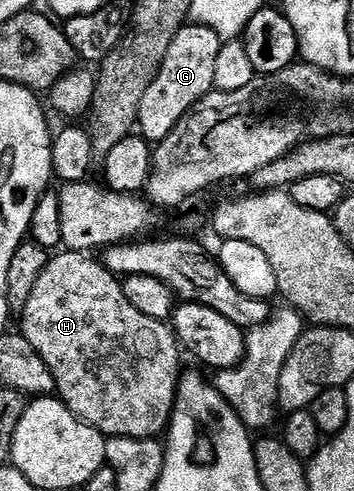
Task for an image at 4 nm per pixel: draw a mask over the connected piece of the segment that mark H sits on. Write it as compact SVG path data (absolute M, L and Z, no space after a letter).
M67 249L61 250L49 258L46 269L34 285L34 293L30 293L30 301L24 306L22 334L26 337L26 341L30 341L30 345L34 345L34 349L42 357L42 361L46 361L46 365L56 382L55 394L60 402L67 405L78 419L88 423L94 429L98 429L106 437L154 439L163 436L171 424L172 412L176 410L176 388L180 385L182 374L182 366L180 367L181 344L178 342L173 328L167 322L154 317L146 317L146 313L138 313L138 309L134 309L134 305L130 305L130 301L126 301L126 293L121 280L111 271L108 271L99 258L92 258L96 257L83 251L69 251Z

